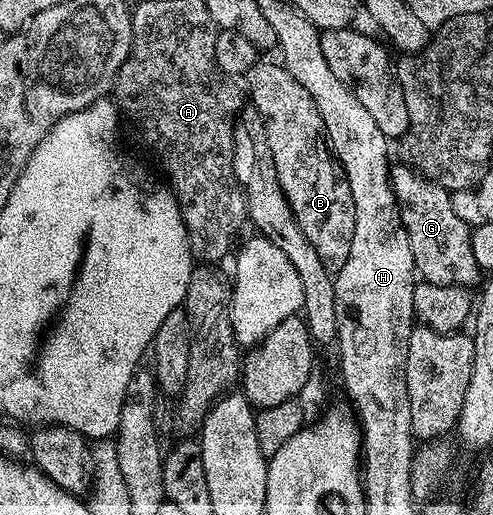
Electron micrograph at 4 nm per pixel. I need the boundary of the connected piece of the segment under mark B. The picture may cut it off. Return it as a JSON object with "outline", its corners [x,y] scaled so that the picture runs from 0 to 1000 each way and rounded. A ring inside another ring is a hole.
{"outline":[[[519,120],[511,126],[497,146],[499,177],[507,200],[533,233],[546,299],[554,299],[554,322],[562,330],[570,369],[619,462],[627,462],[661,520],[686,524],[700,517],[708,478],[716,472],[720,410],[708,353],[696,344],[696,328],[671,301],[671,289],[651,276],[655,239],[643,221],[643,206],[635,206],[635,190],[619,183],[619,175],[574,134],[572,122],[556,122]]]}

